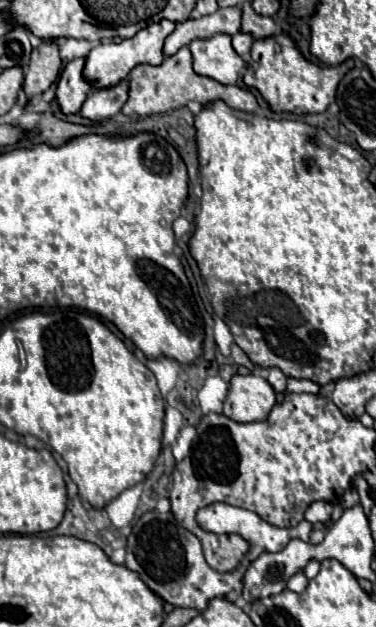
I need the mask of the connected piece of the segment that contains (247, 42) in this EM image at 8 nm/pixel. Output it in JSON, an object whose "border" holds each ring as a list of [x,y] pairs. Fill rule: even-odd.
{"border":[[[235,34],[233,38],[231,38],[231,46],[235,48],[235,52],[239,54],[239,56],[243,56],[243,60],[245,62],[249,62],[251,58],[249,58],[249,50],[251,50],[251,44],[253,44],[253,38],[249,36],[249,34]]]}

